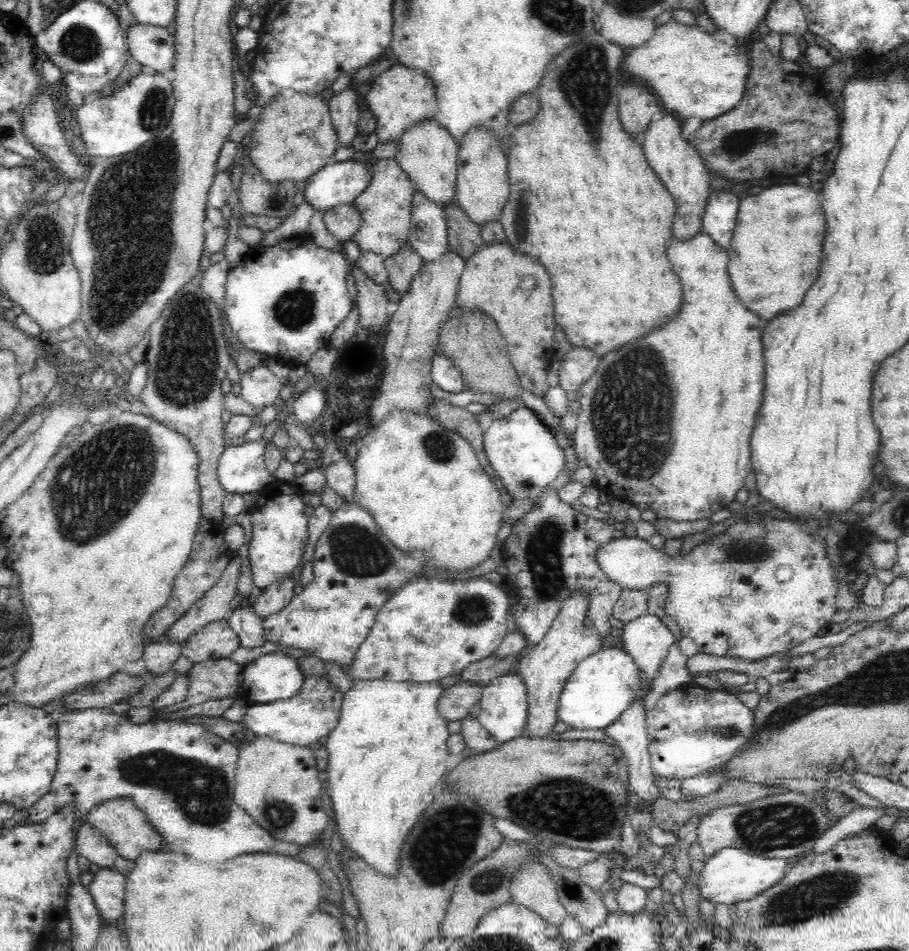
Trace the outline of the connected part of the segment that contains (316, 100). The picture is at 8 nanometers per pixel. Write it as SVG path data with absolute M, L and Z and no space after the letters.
M295 94L287 99L277 96L263 107L246 152L250 163L269 183L304 182L333 162L339 144L329 105L324 103L321 95Z

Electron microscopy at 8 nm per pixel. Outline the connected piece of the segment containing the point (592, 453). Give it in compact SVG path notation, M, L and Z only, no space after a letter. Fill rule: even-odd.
M700 232L691 239L679 240L672 237L668 246L668 258L672 262L674 272L680 278L682 290L684 290L684 304L680 308L680 314L674 322L664 324L662 328L649 331L646 338L625 344L622 348L606 353L599 362L596 372L580 387L573 396L582 410L578 417L578 426L573 434L570 434L576 443L575 451L578 459L586 461L588 468L594 472L595 485L600 492L604 492L610 498L618 498L630 501L633 505L646 504L646 508L653 510L658 519L668 519L673 522L696 522L695 520L710 519L719 510L727 508L730 502L734 502L738 490L744 488L744 481L750 473L751 466L751 433L756 425L756 418L763 400L764 391L764 355L763 342L760 330L765 326L765 320L752 314L739 298L736 298L735 290L727 272L728 253L722 247L716 246L710 235ZM634 404L640 404L640 412L632 412L630 408Z

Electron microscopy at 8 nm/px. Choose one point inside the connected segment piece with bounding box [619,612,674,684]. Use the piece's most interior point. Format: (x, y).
(647, 639)

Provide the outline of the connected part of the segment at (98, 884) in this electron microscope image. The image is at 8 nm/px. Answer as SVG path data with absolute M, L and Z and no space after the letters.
M104 867L93 875L88 890L99 916L104 921L114 922L124 918L126 876L115 869Z

